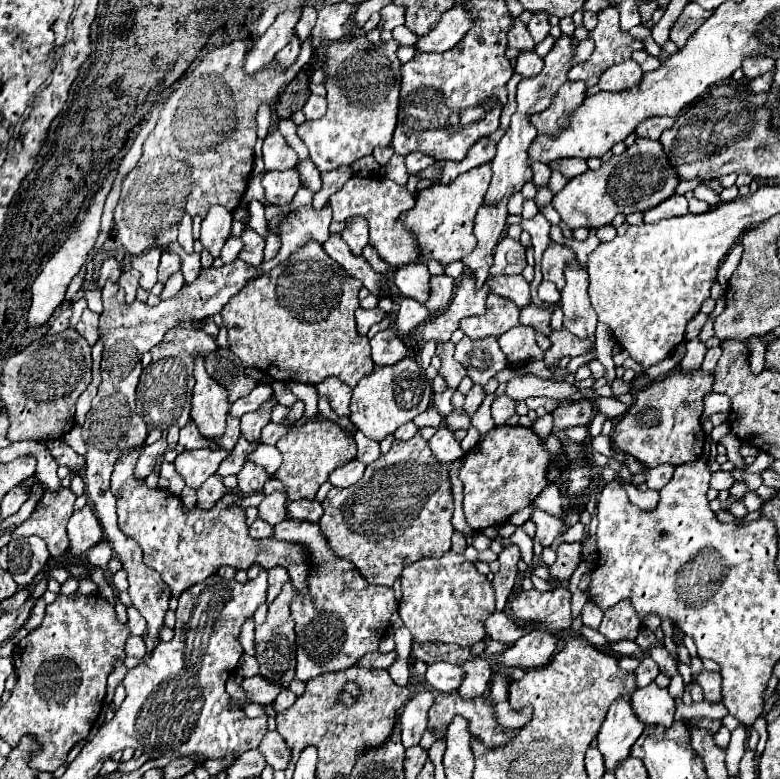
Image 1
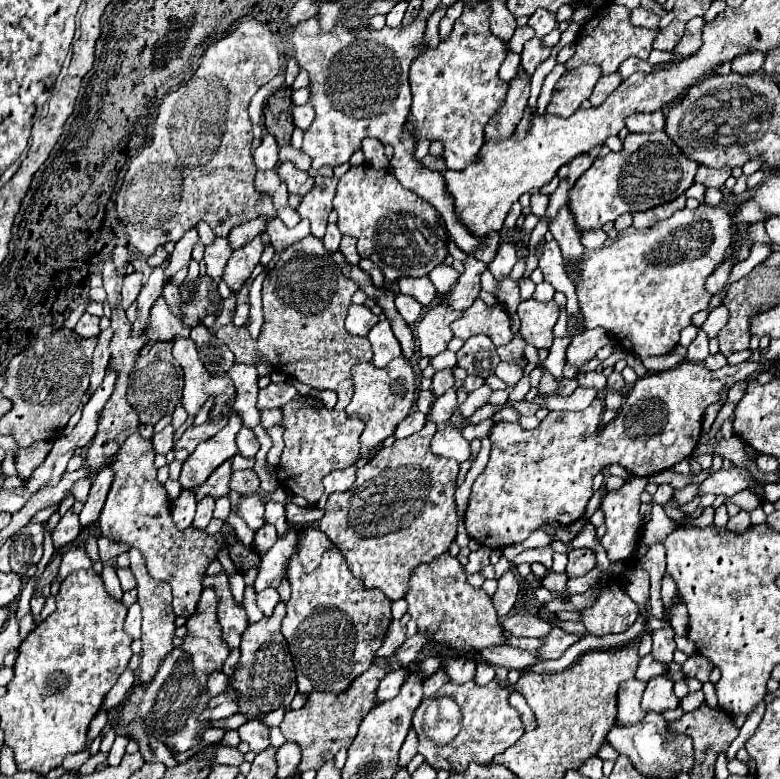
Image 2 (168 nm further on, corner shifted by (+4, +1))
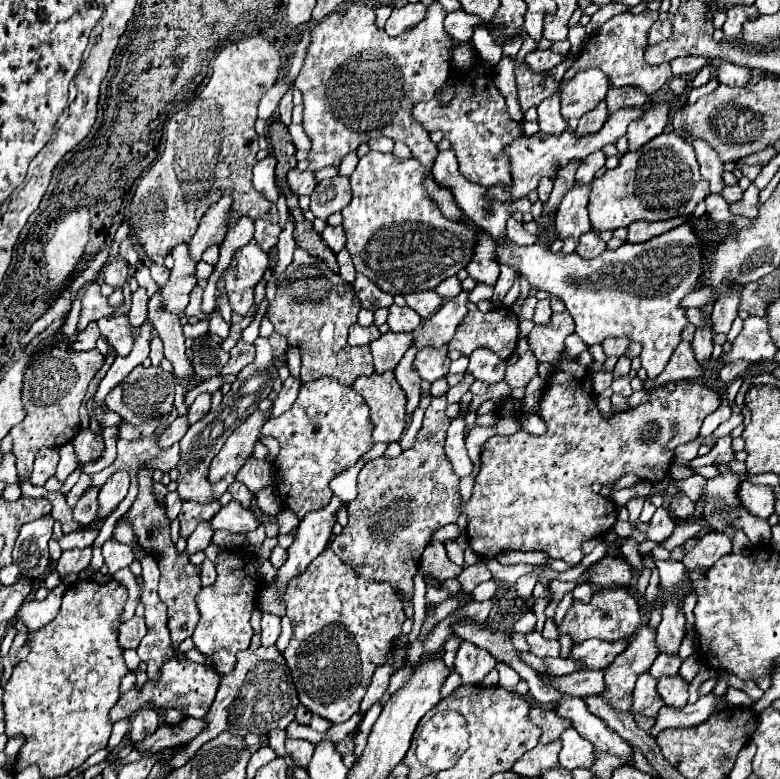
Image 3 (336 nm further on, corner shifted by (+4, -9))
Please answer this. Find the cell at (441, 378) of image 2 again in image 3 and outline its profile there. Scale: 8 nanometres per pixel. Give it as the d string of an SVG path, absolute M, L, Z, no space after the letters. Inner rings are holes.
M432 396L432 398L430 398L430 406L426 408L426 414L424 414L426 426L418 432L418 438L416 438L414 446L412 446L410 450L404 450L398 458L380 456L380 458L368 462L368 464L360 470L360 474L358 474L358 498L356 498L354 502L348 504L348 524L342 528L342 534L336 534L336 536L332 538L332 542L330 542L330 550L332 550L344 564L348 564L348 566L356 572L358 578L368 578L368 580L376 580L376 582L390 582L390 586L394 588L394 592L398 594L398 598L402 600L402 604L406 604L406 602L412 600L412 594L414 594L414 576L416 576L416 572L418 572L418 568L420 568L422 552L424 552L424 548L430 544L432 534L434 534L438 528L442 528L442 526L446 526L446 524L450 524L450 522L456 522L456 520L458 520L458 514L460 514L460 492L458 492L458 482L460 482L460 478L452 472L450 462L446 460L446 454L444 454L446 430L448 430L448 426L450 426L448 416L444 414L446 404L448 404L448 402L446 402L446 396Z

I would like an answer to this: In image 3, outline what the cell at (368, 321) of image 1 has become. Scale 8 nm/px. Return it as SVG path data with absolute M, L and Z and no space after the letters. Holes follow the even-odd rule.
M352 324L350 334L348 334L348 344L350 346L364 346L364 344L370 344L372 340L376 340L378 336L380 336L380 330L374 324L368 328L364 328L360 324Z

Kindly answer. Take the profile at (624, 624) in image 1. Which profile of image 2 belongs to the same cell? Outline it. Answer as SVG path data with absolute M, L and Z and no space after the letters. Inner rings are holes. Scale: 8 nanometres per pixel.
M606 584L590 608L584 608L582 620L592 636L618 634L628 630L638 618L638 606L622 590L620 584Z

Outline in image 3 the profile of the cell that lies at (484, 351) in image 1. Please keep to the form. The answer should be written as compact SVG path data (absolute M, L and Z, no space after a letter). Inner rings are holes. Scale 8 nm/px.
M478 348L470 354L470 364L466 372L472 374L476 380L492 384L504 376L504 370L506 370L506 362L502 358L498 358L488 348Z

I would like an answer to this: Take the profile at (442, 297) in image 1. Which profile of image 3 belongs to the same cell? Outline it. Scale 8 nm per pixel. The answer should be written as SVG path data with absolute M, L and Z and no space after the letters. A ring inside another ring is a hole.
M450 276L450 278L446 278L446 280L442 280L442 284L440 284L440 290L436 290L444 300L448 300L448 298L454 298L454 296L458 296L460 292L462 292L462 286L460 286L460 280L456 278L456 276Z

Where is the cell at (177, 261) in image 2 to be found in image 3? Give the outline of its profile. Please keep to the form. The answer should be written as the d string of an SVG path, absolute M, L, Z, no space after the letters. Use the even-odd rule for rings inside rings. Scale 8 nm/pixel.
M222 198L216 204L212 204L212 208L208 208L202 224L198 226L196 234L192 236L192 240L188 242L188 252L190 258L200 262L202 260L202 252L212 246L212 244L222 244L224 234L226 234L226 216L230 212L230 198Z

